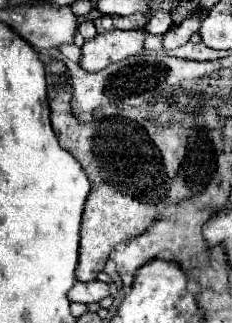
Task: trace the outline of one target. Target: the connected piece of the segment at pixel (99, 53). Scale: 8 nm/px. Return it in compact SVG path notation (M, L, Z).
M145 27L97 35L95 39L83 43L81 67L87 71L101 71L111 63L139 55L145 45L145 37Z

